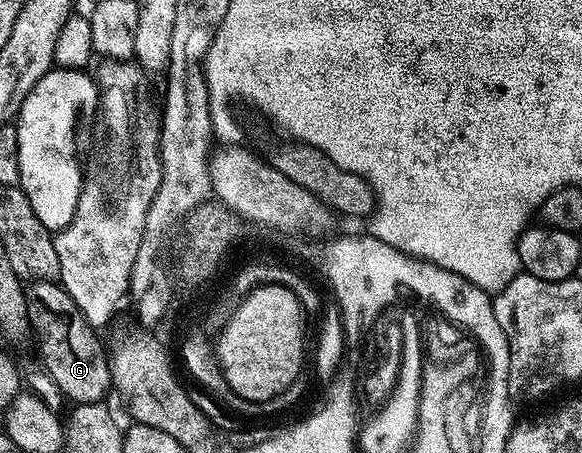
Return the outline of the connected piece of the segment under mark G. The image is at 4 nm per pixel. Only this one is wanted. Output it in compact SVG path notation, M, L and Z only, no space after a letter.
M38 281L33 284L34 288L29 288L28 291L28 306L30 309L30 322L35 328L42 327L42 361L46 365L44 367L45 374L49 375L50 380L58 386L58 390L62 392L63 396L71 404L77 405L81 403L100 403L103 402L107 397L106 394L111 394L112 384L110 381L110 357L107 351L107 348L102 347L102 343L98 340L99 332L95 328L90 326L89 321L84 317L84 313L80 313L80 309L76 305L76 301L72 301L72 297L60 286L57 282L54 281Z

